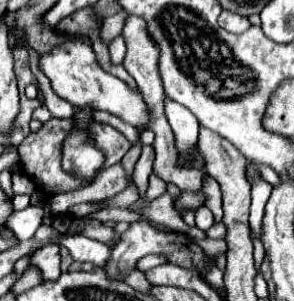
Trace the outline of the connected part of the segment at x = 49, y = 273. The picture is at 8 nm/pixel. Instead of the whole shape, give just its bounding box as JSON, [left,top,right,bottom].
[33,245,61,281]

